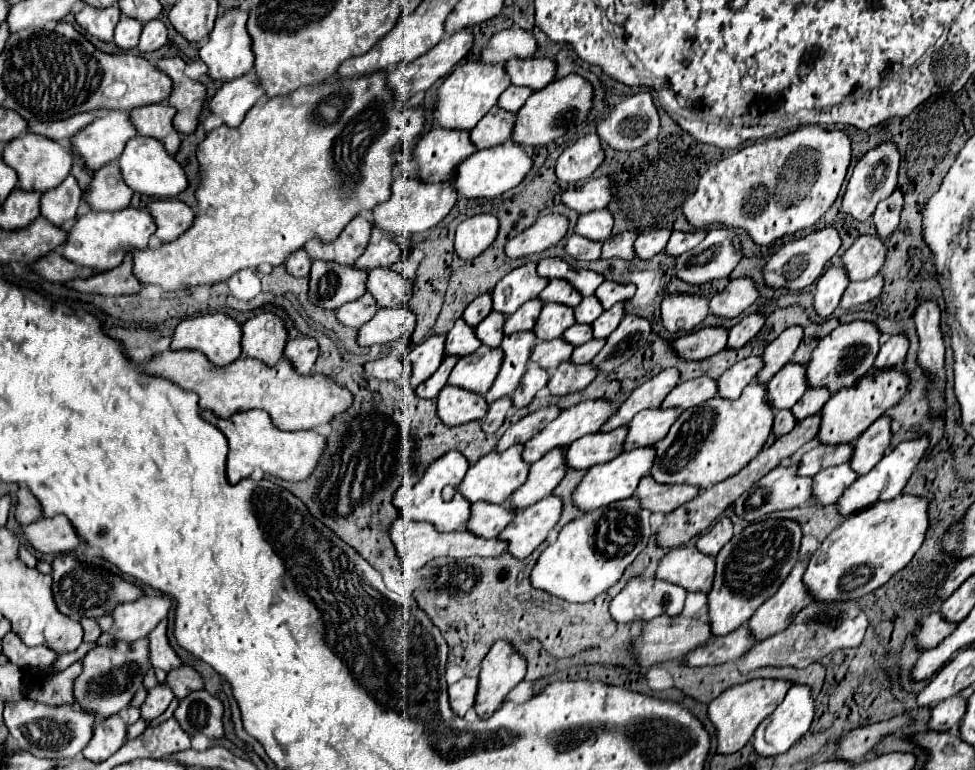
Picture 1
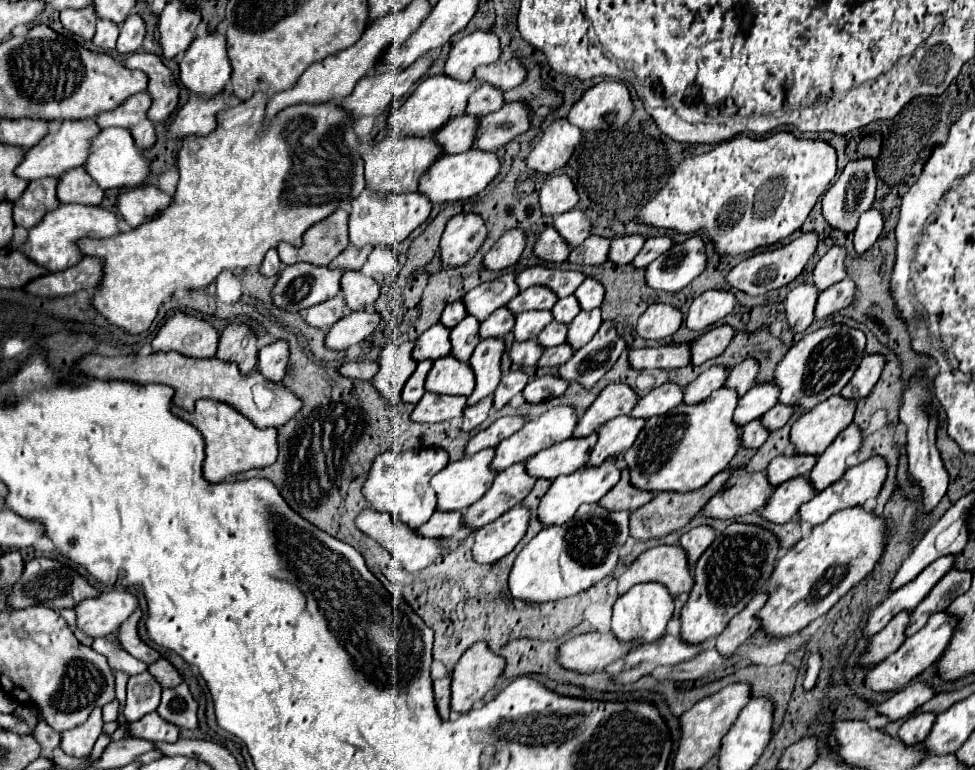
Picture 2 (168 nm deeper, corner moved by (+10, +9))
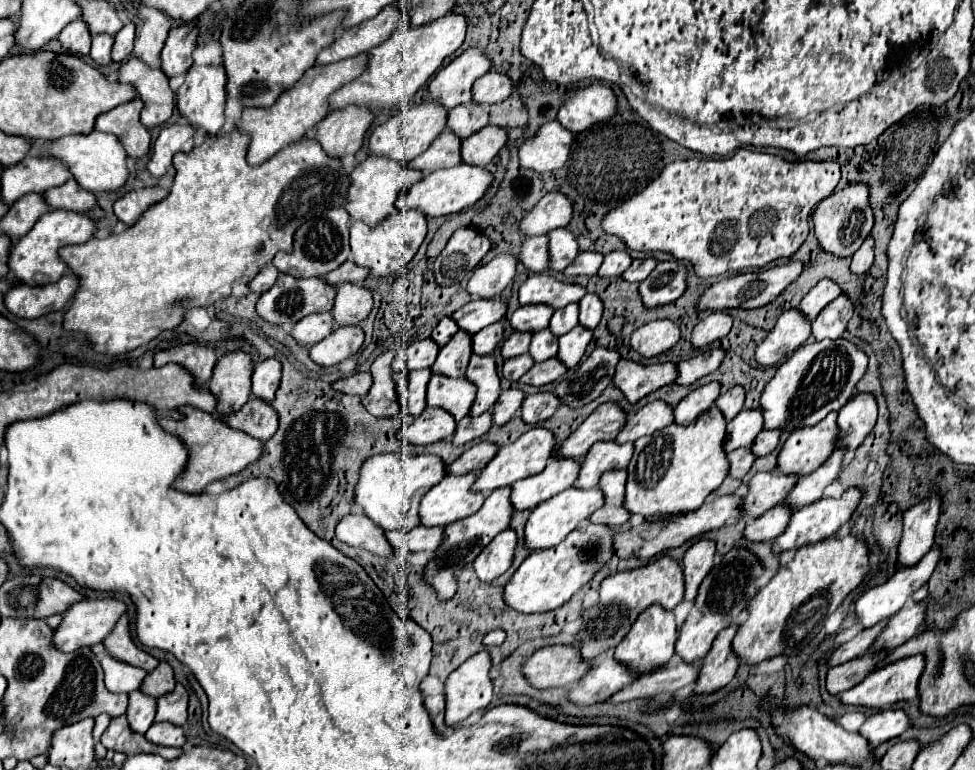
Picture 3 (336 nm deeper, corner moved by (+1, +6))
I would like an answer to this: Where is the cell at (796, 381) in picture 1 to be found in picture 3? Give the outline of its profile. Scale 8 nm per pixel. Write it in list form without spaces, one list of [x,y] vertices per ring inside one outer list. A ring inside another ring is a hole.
[[[743,409],[735,419],[729,421],[729,439],[725,441],[725,451],[749,447],[759,435],[759,431],[763,431],[763,411]]]

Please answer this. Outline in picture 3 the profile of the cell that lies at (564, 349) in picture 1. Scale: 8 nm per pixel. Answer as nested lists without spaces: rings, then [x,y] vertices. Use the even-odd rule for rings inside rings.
[[[523,353],[519,357],[511,357],[503,365],[503,375],[511,381],[519,381],[531,367],[533,367],[533,357],[529,353]]]

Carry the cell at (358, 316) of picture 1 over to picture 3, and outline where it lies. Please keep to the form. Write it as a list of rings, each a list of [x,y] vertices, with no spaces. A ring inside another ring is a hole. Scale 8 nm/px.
[[[313,313],[295,325],[291,335],[301,345],[315,345],[333,333],[333,325],[335,325],[335,319],[331,313]]]

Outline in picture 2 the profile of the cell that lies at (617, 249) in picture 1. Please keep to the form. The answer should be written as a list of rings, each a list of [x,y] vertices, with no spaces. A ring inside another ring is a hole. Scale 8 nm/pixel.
[[[588,236],[584,240],[584,244],[580,244],[578,248],[574,248],[568,256],[568,262],[572,264],[602,264],[608,258],[608,246],[610,240],[608,238],[600,238],[600,236]]]

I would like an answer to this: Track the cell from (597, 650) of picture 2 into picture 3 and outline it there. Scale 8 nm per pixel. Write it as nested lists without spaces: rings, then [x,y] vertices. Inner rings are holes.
[[[553,645],[535,651],[525,663],[525,677],[537,689],[549,687],[573,687],[589,669],[591,661],[585,661],[577,645]]]

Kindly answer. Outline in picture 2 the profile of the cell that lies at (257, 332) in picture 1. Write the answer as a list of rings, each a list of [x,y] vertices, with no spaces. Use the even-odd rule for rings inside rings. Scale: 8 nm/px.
[[[228,326],[220,336],[216,358],[236,362],[242,374],[250,374],[258,362],[254,332],[248,326]]]

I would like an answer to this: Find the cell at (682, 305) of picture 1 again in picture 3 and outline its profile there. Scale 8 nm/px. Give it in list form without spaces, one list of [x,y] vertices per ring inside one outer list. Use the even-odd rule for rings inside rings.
[[[651,321],[635,329],[635,333],[631,335],[631,347],[645,357],[653,357],[671,349],[679,341],[679,337],[681,331],[673,321]]]

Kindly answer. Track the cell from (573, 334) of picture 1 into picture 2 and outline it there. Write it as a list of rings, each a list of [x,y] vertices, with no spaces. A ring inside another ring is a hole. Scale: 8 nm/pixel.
[[[550,322],[550,324],[546,324],[536,340],[538,340],[538,344],[542,344],[544,348],[552,348],[552,346],[564,344],[564,342],[566,342],[566,324],[560,324],[560,322]]]

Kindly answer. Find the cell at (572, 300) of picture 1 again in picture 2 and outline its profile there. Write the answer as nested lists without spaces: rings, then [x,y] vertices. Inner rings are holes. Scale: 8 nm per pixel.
[[[532,286],[520,292],[514,300],[510,300],[508,308],[514,316],[528,312],[528,310],[550,310],[556,304],[556,296],[544,286]]]

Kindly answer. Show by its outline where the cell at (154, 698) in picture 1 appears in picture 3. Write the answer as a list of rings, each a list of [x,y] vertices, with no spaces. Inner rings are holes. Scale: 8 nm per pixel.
[[[141,689],[129,693],[129,707],[127,707],[127,719],[133,731],[147,733],[147,729],[155,723],[155,711],[157,711],[157,699],[143,693]]]

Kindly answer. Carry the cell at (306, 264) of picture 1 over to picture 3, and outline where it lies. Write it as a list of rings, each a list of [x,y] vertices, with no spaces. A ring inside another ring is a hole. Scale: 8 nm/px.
[[[267,263],[267,265],[257,273],[257,277],[249,283],[251,291],[257,291],[257,293],[269,291],[269,289],[273,287],[273,283],[277,281],[277,275],[279,275],[277,267],[273,267],[273,263]]]

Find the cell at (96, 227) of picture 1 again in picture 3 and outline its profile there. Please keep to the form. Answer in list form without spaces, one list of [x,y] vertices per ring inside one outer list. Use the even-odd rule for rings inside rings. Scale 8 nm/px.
[[[61,209],[49,211],[35,223],[35,227],[25,237],[13,243],[11,255],[9,255],[9,269],[21,283],[27,283],[27,285],[55,283],[69,271],[67,263],[63,263],[63,259],[59,257],[59,249],[65,245],[89,241],[95,235],[95,229],[97,229],[95,221],[85,213],[61,211]]]

